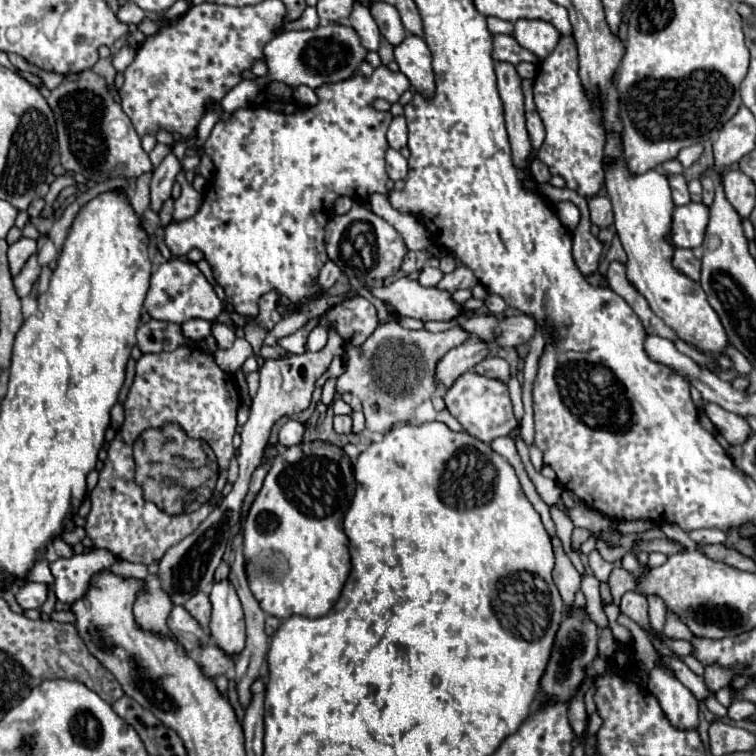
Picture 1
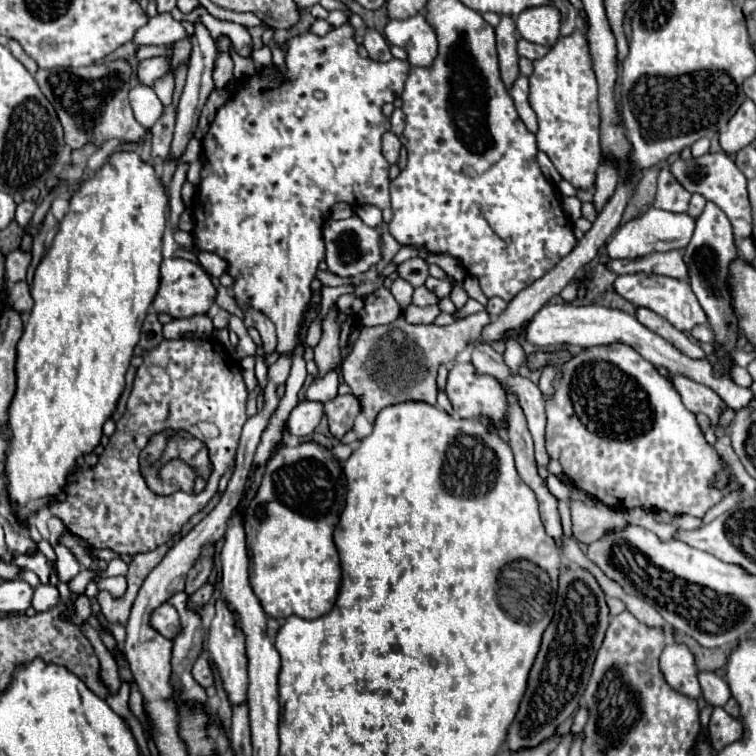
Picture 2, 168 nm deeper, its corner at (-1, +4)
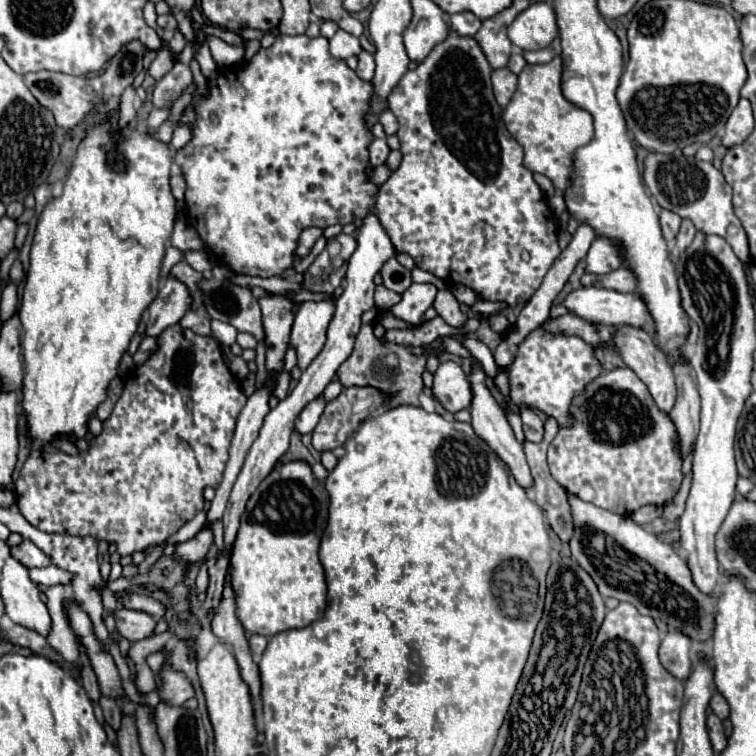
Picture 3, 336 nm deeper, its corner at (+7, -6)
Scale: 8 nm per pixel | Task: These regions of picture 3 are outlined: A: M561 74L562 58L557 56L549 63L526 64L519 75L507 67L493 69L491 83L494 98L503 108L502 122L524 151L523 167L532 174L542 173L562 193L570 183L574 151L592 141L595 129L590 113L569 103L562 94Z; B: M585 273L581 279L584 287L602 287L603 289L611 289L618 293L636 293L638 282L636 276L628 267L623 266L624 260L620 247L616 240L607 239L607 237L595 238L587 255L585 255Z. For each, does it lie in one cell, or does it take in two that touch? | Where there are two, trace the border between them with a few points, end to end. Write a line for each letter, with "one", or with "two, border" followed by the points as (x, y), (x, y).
A: two, border (517, 75), (515, 89), (504, 108)
B: two, border (622, 266), (620, 265), (613, 270), (601, 274), (585, 273)

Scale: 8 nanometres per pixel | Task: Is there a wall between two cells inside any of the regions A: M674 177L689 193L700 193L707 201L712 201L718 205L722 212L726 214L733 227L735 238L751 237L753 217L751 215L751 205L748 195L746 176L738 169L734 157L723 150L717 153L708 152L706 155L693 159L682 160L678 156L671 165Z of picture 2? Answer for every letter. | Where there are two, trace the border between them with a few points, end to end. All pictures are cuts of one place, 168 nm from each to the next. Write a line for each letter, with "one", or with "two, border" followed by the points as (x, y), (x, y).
A: one

